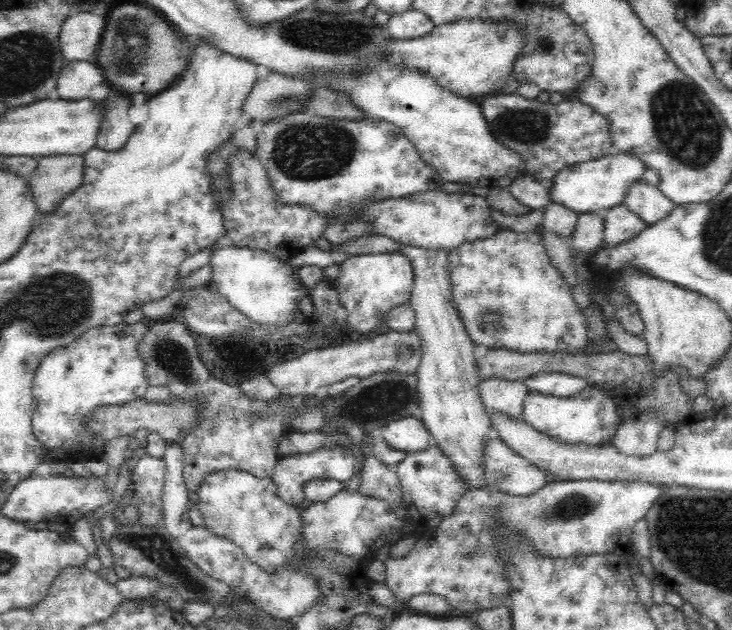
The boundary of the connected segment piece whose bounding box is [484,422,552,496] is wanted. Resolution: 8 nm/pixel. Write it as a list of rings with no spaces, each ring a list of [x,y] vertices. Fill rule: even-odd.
[[[491,422],[489,436],[485,443],[484,469],[486,472],[486,481],[488,487],[492,489],[501,489],[503,494],[511,496],[531,496],[545,488],[552,479],[540,468],[533,466],[522,456],[512,451],[512,448],[502,443],[498,437],[498,430],[494,429]]]

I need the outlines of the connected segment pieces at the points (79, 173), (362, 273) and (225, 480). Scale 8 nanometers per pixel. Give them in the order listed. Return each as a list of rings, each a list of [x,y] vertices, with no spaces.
[[[58,155],[45,156],[37,161],[36,170],[30,176],[28,185],[36,201],[36,210],[45,215],[51,213],[70,193],[82,186],[84,178],[84,156],[83,155]]]
[[[400,252],[349,256],[340,264],[334,288],[344,310],[344,324],[354,335],[372,336],[385,330],[383,318],[395,306],[408,303],[415,279],[410,259]]]
[[[236,469],[217,471],[208,474],[202,480],[198,490],[198,504],[195,505],[202,513],[204,526],[216,536],[221,536],[237,544],[243,550],[246,558],[262,574],[272,574],[278,568],[284,567],[291,556],[294,543],[300,539],[302,532],[302,517],[298,508],[282,501],[270,478],[258,478],[253,474]]]

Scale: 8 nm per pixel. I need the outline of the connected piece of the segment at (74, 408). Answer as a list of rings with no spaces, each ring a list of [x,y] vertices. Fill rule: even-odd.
[[[120,323],[100,326],[84,332],[76,342],[50,352],[34,374],[32,396],[34,410],[32,430],[40,445],[60,454],[82,453],[88,457],[94,446],[92,435],[86,433],[86,421],[95,408],[126,404],[142,399],[147,383],[145,364],[138,354],[137,344],[149,329],[144,323]]]

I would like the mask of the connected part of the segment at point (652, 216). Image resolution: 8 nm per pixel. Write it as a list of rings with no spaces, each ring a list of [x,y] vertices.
[[[643,180],[634,182],[628,188],[623,203],[647,226],[666,218],[674,205],[664,196],[659,187],[652,186]]]

